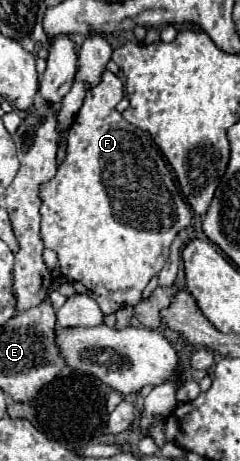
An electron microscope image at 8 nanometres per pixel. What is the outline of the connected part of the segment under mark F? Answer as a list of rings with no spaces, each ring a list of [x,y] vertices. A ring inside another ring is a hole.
[[[105,71],[101,81],[85,93],[83,105],[67,131],[67,157],[57,175],[41,187],[41,239],[45,247],[57,251],[61,275],[77,293],[87,293],[97,301],[103,315],[111,315],[125,305],[137,305],[145,285],[163,269],[169,247],[179,231],[191,223],[191,209],[183,201],[173,173],[151,137],[127,123],[115,105],[123,99],[123,81]]]

